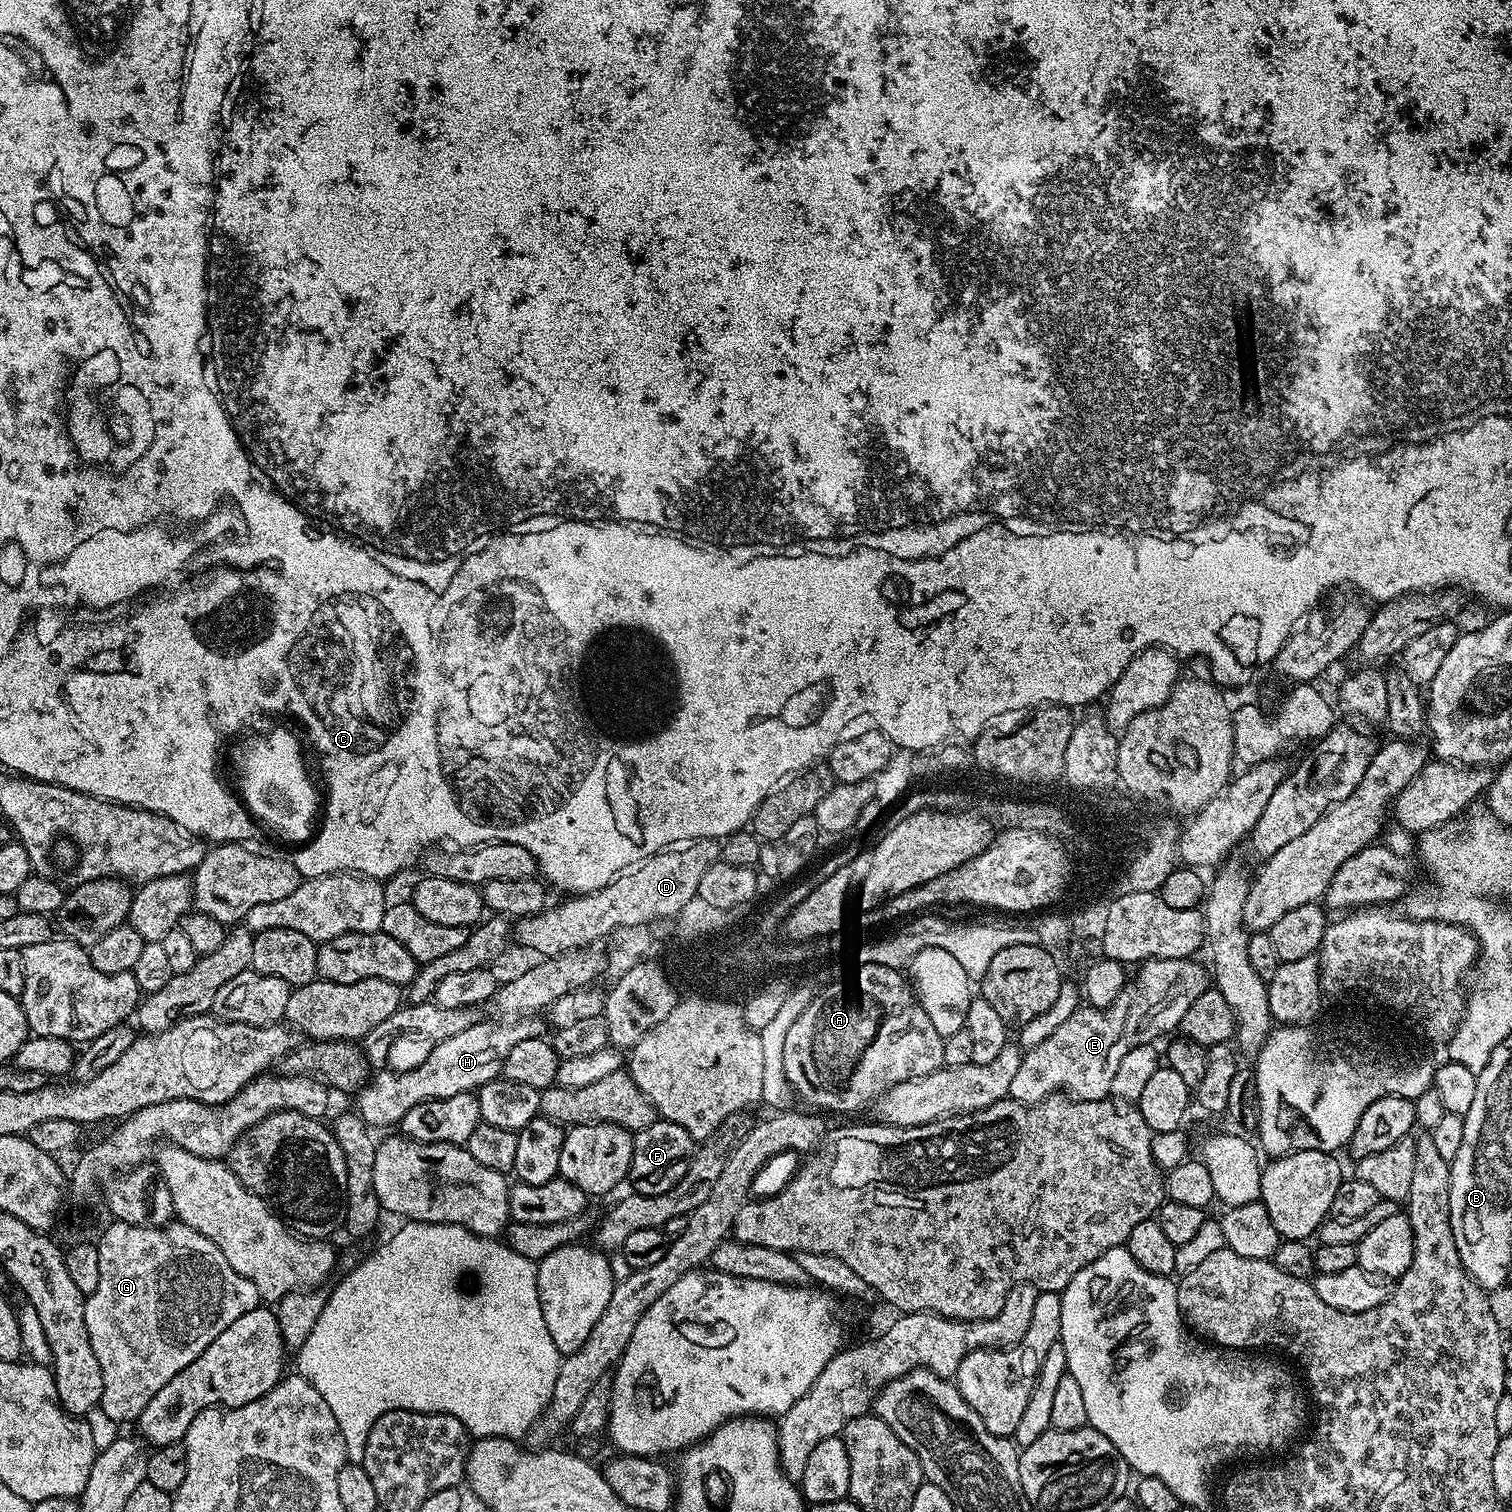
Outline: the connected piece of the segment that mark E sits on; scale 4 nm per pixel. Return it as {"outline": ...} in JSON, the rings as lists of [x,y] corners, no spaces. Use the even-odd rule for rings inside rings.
{"outline":[[[1166,958],[1165,960],[1146,960],[1135,969],[1136,977],[1129,979],[1124,988],[1114,998],[1114,1002],[1108,1008],[1094,1008],[1081,1006],[1067,1018],[1058,1030],[1050,1034],[1048,1038],[1036,1048],[1027,1049],[1023,1053],[1018,1074],[1010,1082],[1008,1096],[1017,1100],[1020,1104],[1037,1104],[1045,1100],[1047,1096],[1059,1093],[1063,1090],[1067,1095],[1077,1100],[1103,1100],[1111,1093],[1114,1074],[1118,1074],[1118,1065],[1134,1046],[1142,1046],[1159,1041],[1159,1036],[1172,1032],[1184,1023],[1186,1010],[1198,998],[1198,994],[1206,991],[1210,984],[1210,976],[1204,973],[1200,964],[1189,958]]]}

